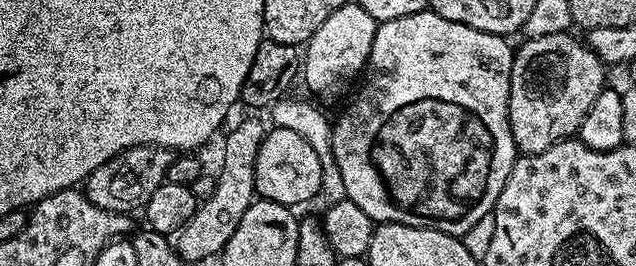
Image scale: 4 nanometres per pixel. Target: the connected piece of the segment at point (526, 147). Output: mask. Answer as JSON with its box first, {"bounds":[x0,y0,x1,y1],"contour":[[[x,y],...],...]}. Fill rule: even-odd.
{"bounds":[507,32,608,153],"contour":[[[567,32],[524,39],[511,67],[507,117],[520,153],[544,152],[558,140],[574,137],[589,106],[608,83],[608,69],[582,39]]]}

